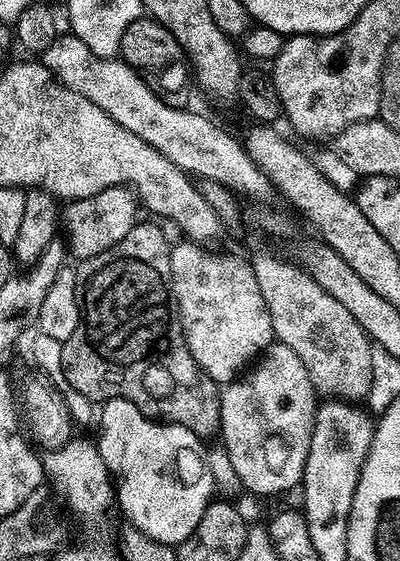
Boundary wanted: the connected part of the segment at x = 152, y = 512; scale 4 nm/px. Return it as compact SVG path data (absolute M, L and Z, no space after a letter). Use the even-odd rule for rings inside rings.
M121 397L99 406L98 425L99 421L98 448L114 482L114 501L124 512L123 520L158 543L179 545L198 527L198 519L214 497L205 442L186 427L147 417Z

